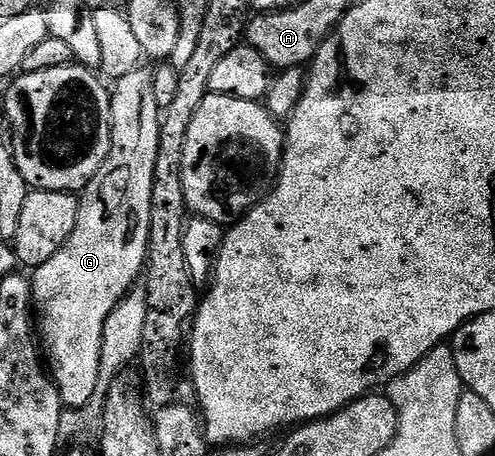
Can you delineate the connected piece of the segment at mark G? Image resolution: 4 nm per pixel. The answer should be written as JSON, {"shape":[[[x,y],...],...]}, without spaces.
{"shape":[[[139,68],[113,83],[110,90],[110,147],[108,148],[108,156],[104,160],[104,164],[100,164],[96,176],[92,176],[92,180],[87,184],[86,189],[81,191],[78,203],[78,219],[76,220],[76,228],[72,232],[72,236],[68,236],[68,240],[62,245],[60,252],[56,252],[56,256],[52,256],[52,260],[48,260],[44,265],[37,267],[32,274],[36,330],[40,335],[40,346],[44,351],[44,362],[48,367],[50,377],[53,378],[56,388],[60,392],[63,407],[71,410],[80,409],[81,406],[88,404],[88,400],[91,399],[96,387],[96,378],[100,371],[101,337],[104,336],[105,321],[108,316],[112,315],[112,310],[120,304],[122,298],[143,277],[146,269],[146,253],[148,252],[148,240],[150,239],[150,213],[152,212],[152,184],[154,183],[154,173],[156,172],[156,148],[160,148],[160,128],[162,127],[156,96],[152,92],[153,79],[153,73],[149,69],[146,71],[146,68]]]}

